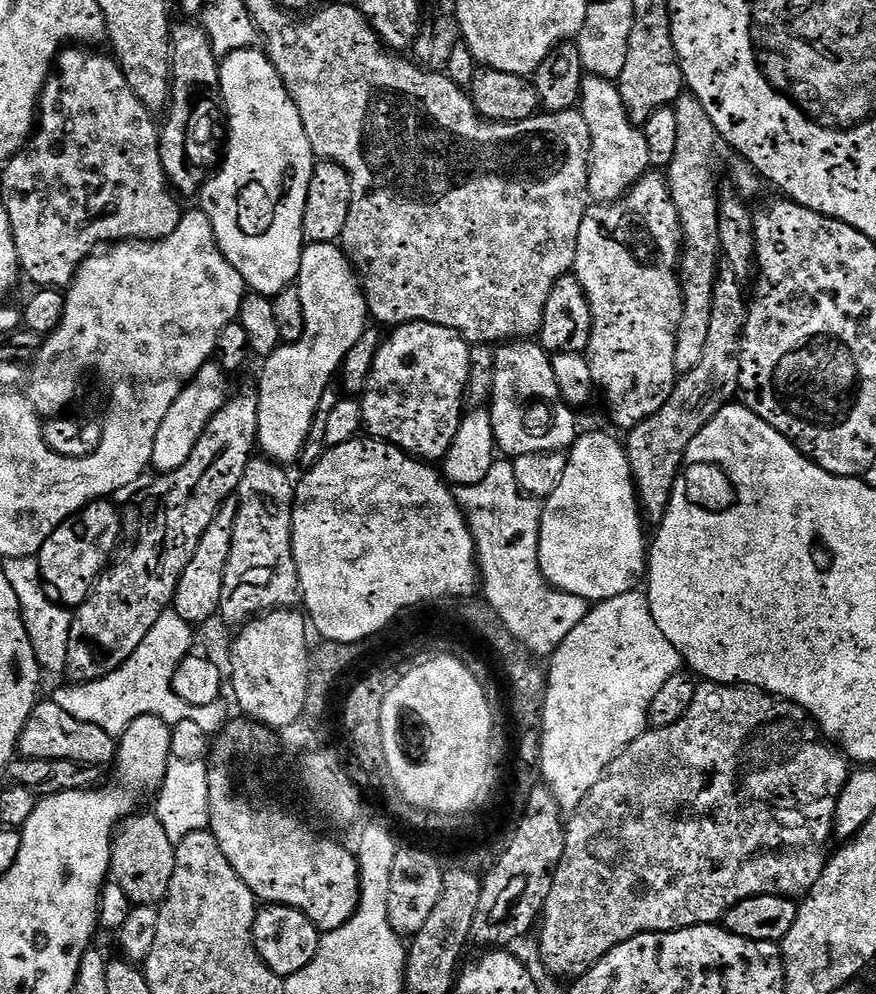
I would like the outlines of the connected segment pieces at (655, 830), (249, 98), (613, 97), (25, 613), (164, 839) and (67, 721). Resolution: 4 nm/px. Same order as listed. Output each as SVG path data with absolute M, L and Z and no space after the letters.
M711 682L701 683L696 689L694 702L690 706L690 710L686 710L686 714L682 719L678 722L674 722L674 726L645 730L638 739L634 742L630 742L630 746L623 748L623 750L621 750L621 752L610 762L610 766L602 774L602 778L598 778L598 782L594 782L590 794L586 794L586 798L582 798L582 802L577 808L571 809L564 830L564 853L558 862L558 870L554 874L554 882L550 886L550 898L546 898L546 906L538 920L538 932L540 928L539 959L543 960L544 967L548 969L553 977L565 978L564 976L569 976L569 978L575 978L578 976L585 976L603 956L610 954L610 950L614 950L614 946L618 946L622 942L626 942L638 934L646 934L647 932L673 932L674 930L693 928L694 926L702 926L703 924L719 925L721 921L723 921L724 915L734 906L738 906L738 902L742 902L746 898L754 898L755 896L787 896L789 898L803 898L807 896L808 891L814 886L814 882L818 882L818 878L824 869L826 863L826 852L824 856L824 847L827 846L828 839L831 841L834 836L832 831L832 819L834 818L834 810L836 809L836 799L838 798L840 791L846 786L849 775L849 761L845 759L845 757L841 755L827 739L825 739L819 727L817 727L810 719L808 713L805 712L804 709L798 707L797 704L791 704L788 700L781 700L779 696L771 696L768 692L759 688L733 686L731 684L714 684Z
M259 47L231 52L219 63L220 93L226 113L226 151L218 171L200 190L198 208L206 214L206 218L210 218L220 253L227 256L230 266L234 266L238 274L242 274L245 285L251 291L271 298L293 287L300 275L300 263L306 247L302 214L306 210L312 171L318 161L312 153L310 138L306 138L298 106L294 106L278 70Z
M585 75L578 110L582 118L586 118L592 143L588 163L588 199L593 205L613 204L648 175L652 168L646 138L637 124L630 122L619 87L611 80Z
M23 556L20 560L9 560L3 565L6 578L10 578L10 586L14 586L14 594L18 594L20 613L26 626L26 634L34 646L36 661L45 673L63 673L68 667L68 647L70 646L70 630L73 613L69 609L59 607L48 599L44 589L44 581L40 579L39 559Z
M133 814L121 823L112 842L111 883L122 886L126 898L134 906L150 906L163 904L170 890L170 878L174 878L174 858L176 844L166 834L166 826L154 814L140 816Z
M41 699L30 714L30 718L20 735L19 755L26 760L65 760L78 766L89 764L92 768L100 768L103 764L111 765L116 758L117 737L106 734L102 726L90 726L90 722L82 722L74 718L74 714L66 714L55 699Z

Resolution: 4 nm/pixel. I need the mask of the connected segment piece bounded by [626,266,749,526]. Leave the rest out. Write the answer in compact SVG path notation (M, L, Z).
M724 266L717 271L710 326L707 327L706 346L702 349L698 366L677 379L666 406L662 406L658 414L646 418L627 433L626 451L645 525L658 526L664 521L690 442L702 434L705 426L727 404L737 399L740 390L740 341L744 338L744 322L749 305L743 288L734 270Z

